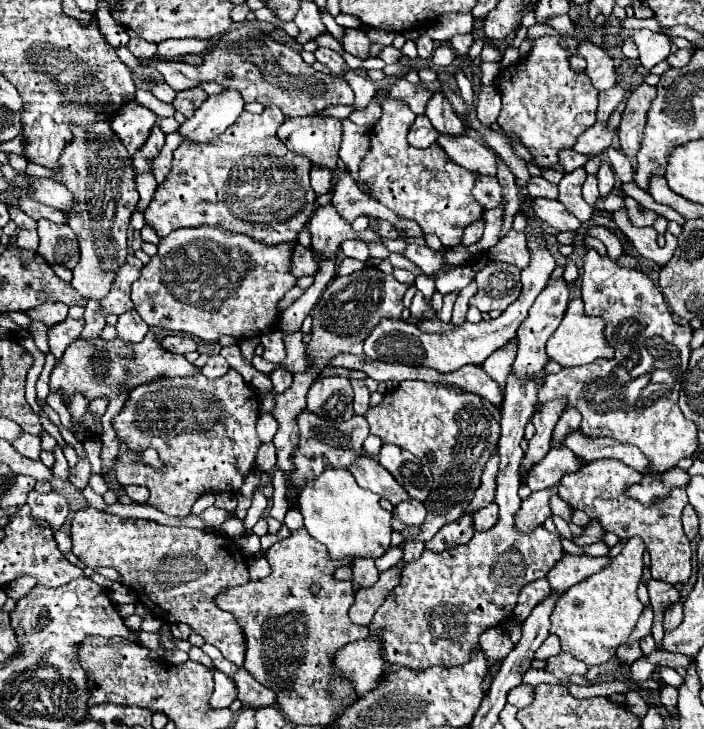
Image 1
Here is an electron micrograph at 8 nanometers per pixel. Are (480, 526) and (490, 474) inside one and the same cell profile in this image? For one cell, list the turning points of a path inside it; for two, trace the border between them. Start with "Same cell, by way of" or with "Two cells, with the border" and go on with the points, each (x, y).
Two cells, with the border (472, 515), (475, 514), (475, 512), (481, 511), (481, 508), (489, 507), (489, 504), (494, 503)

